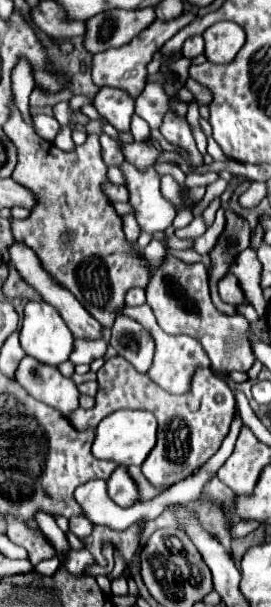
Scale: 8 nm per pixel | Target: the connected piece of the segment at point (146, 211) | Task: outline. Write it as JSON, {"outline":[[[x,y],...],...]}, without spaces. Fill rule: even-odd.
{"outline":[[[124,162],[120,170],[126,180],[124,186],[128,188],[128,194],[130,194],[128,204],[134,208],[138,226],[150,234],[172,226],[172,220],[176,216],[176,206],[162,196],[160,176],[156,168],[148,166],[142,172],[134,164]]]}

